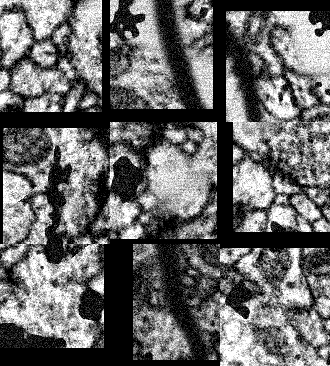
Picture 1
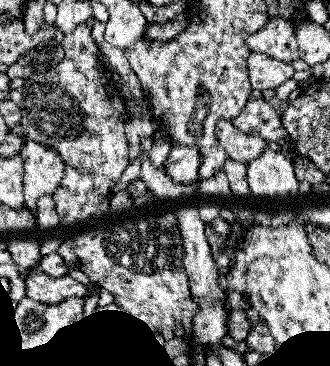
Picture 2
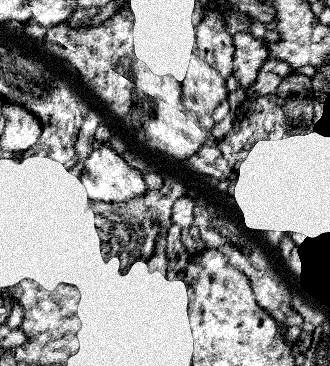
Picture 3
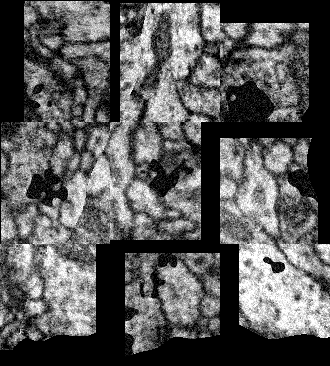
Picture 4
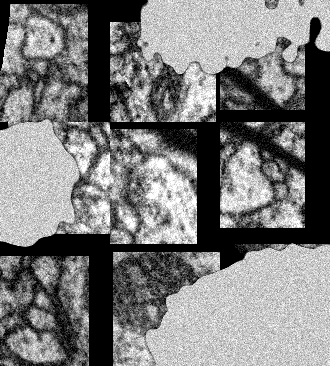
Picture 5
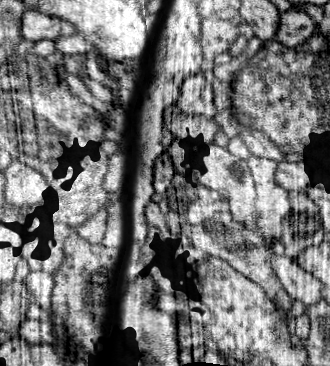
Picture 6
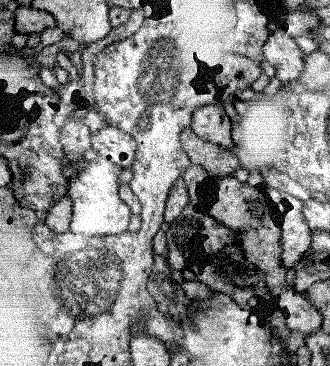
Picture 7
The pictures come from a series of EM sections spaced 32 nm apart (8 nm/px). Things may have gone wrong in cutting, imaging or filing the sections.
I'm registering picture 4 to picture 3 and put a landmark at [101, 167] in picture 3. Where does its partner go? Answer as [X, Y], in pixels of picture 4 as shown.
[75, 197]

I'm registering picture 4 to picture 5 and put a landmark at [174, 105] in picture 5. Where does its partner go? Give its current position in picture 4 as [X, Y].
[170, 48]

